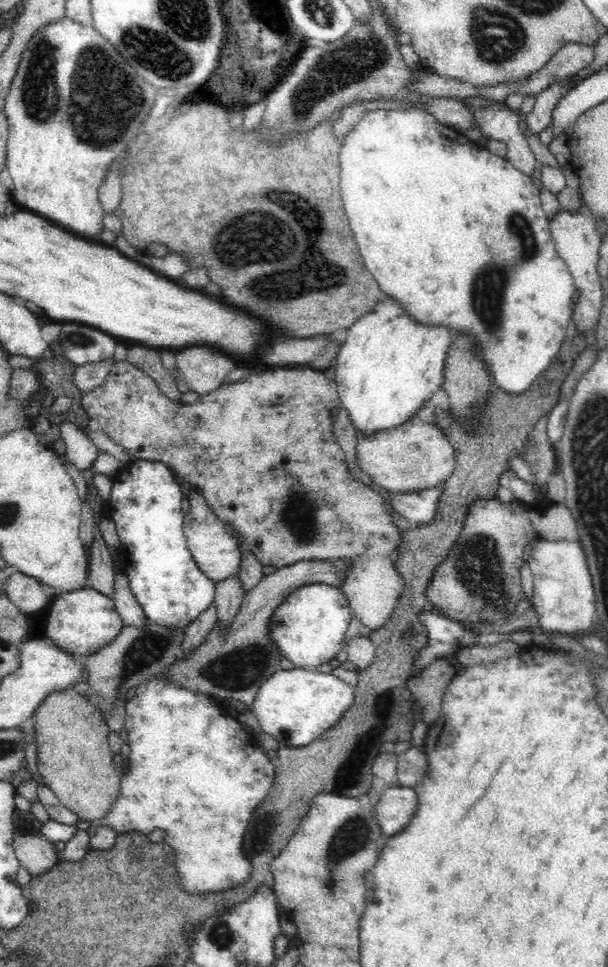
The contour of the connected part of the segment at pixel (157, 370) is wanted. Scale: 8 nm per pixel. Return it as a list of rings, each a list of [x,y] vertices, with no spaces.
[[[126,345],[126,362],[138,367],[150,376],[161,388],[161,391],[174,402],[181,402],[182,392],[178,391],[174,378],[171,377],[164,367],[159,356],[159,351],[152,350],[147,346]]]

